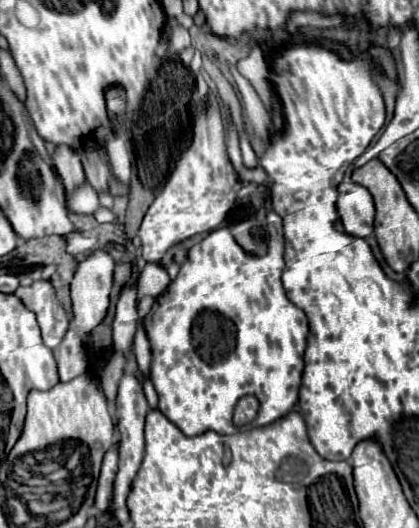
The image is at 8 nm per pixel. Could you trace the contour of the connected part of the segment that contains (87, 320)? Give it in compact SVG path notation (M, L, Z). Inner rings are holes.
M104 250L92 252L86 260L78 264L76 276L70 284L72 290L72 322L70 322L70 332L64 336L62 344L54 350L56 362L58 362L58 376L60 382L68 382L88 370L88 352L86 344L90 340L90 332L102 322L108 310L108 294L112 286L112 274L114 274L114 260L110 254Z

